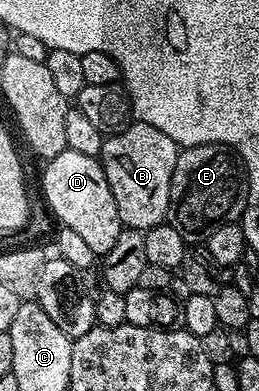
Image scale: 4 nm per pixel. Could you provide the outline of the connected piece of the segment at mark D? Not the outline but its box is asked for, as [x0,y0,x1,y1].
[41,150,123,257]

